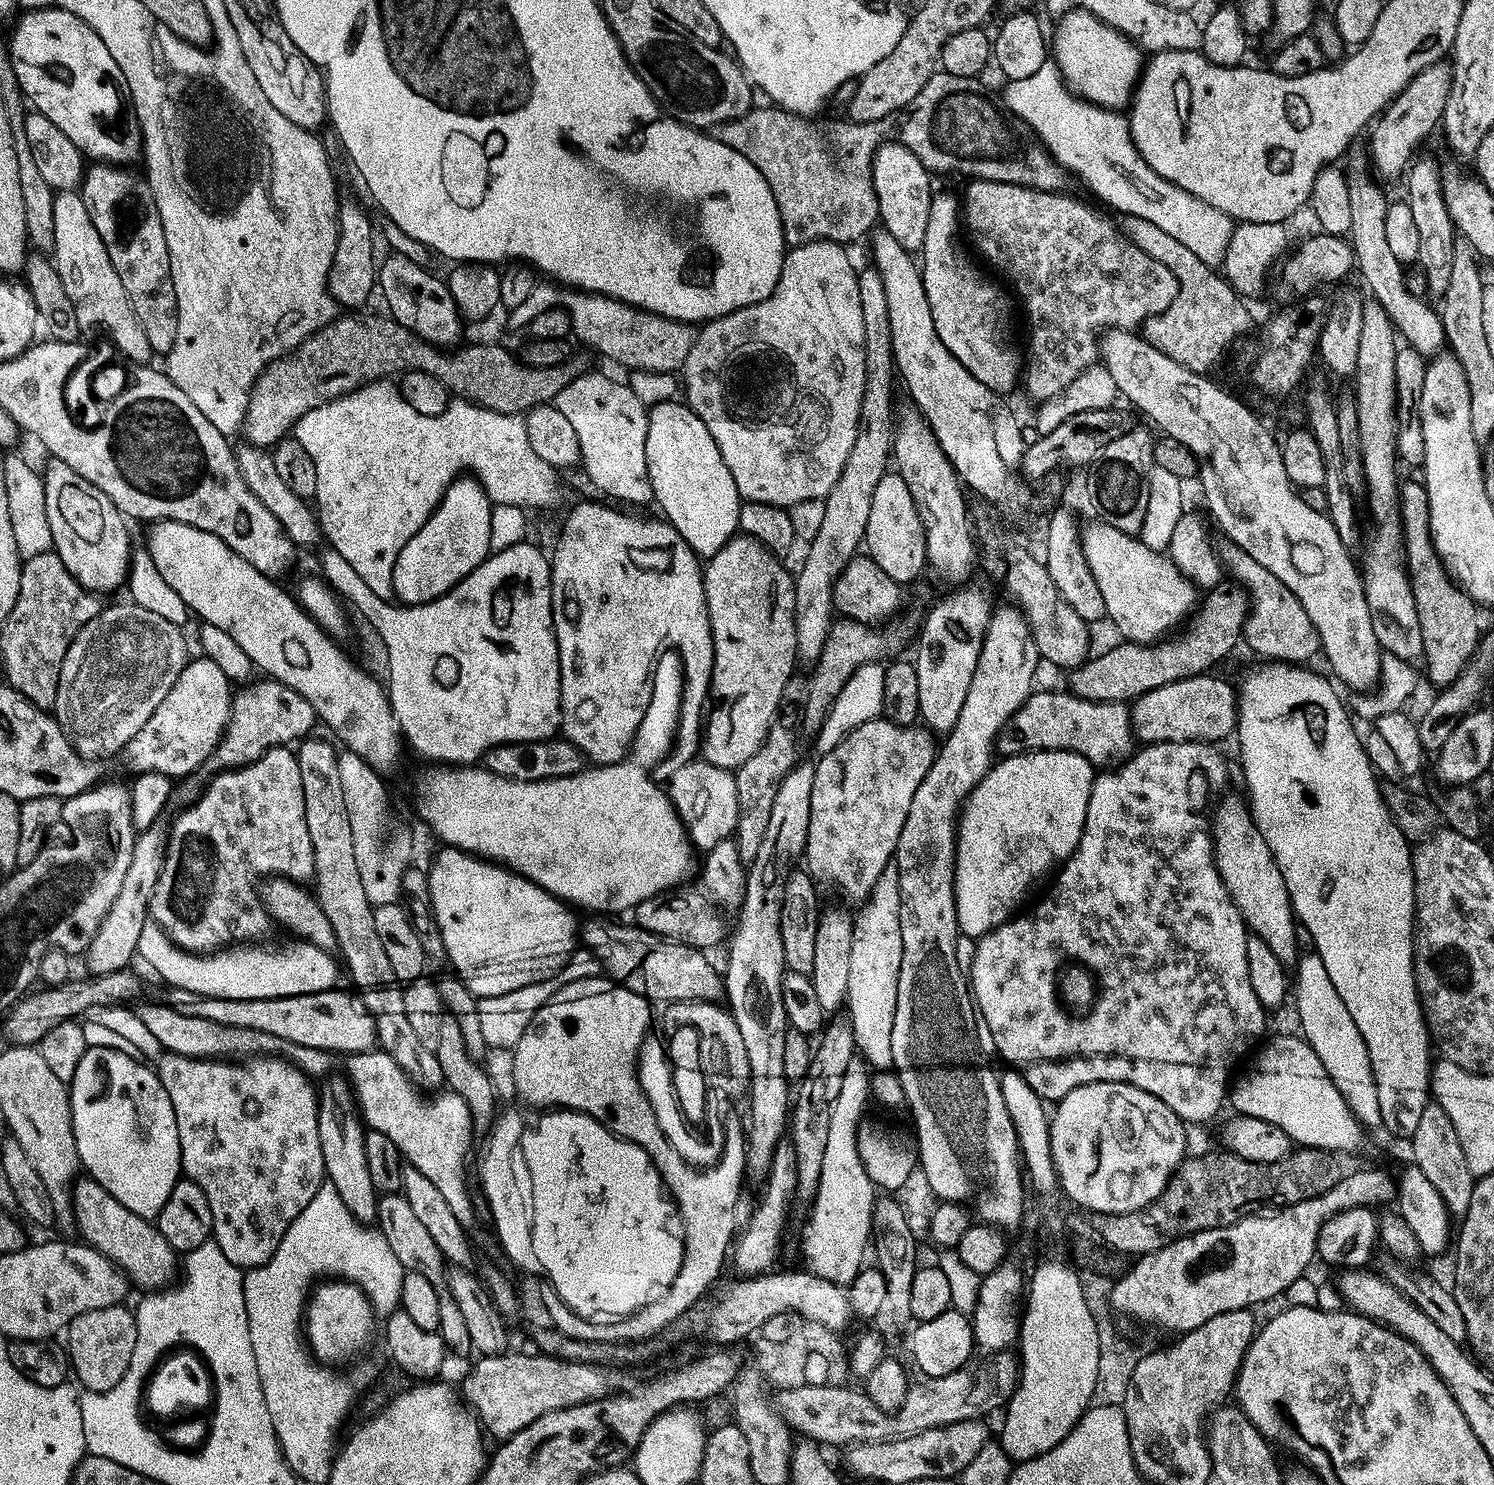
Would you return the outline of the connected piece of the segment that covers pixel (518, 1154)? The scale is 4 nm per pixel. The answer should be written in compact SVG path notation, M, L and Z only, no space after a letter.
M508 1110L497 1115L485 1143L486 1150L480 1168L482 1188L488 1195L492 1207L492 1224L504 1252L524 1272L533 1272L538 1278L544 1276L545 1264L534 1254L532 1245L532 1214L526 1207L532 1203L533 1187L521 1148L521 1134L524 1129L519 1116Z

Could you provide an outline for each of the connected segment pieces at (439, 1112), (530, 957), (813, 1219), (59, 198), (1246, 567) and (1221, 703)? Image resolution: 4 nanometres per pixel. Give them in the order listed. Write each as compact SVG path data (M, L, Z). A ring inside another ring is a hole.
M369 1050L353 1055L348 1064L350 1087L363 1123L373 1132L386 1134L411 1167L418 1169L442 1193L446 1206L466 1230L476 1224L476 1208L468 1193L464 1167L474 1139L472 1112L458 1093L440 1090L427 1100L390 1054ZM437 1095L437 1096L436 1096Z
M444 846L433 857L427 873L432 913L440 928L444 956L456 967L455 975L464 981L477 998L510 994L510 990L549 979L559 973L577 947L578 920L576 924L572 917L573 909L557 896L551 896L542 886L499 862Z
M854 1054L850 1058L850 1062L846 1065L846 1072L842 1074L842 1087L838 1090L838 1098L834 1098L834 1106L830 1106L830 1127L828 1135L826 1137L826 1150L822 1157L822 1172L818 1178L818 1190L815 1196L810 1201L810 1207L812 1207L812 1213L808 1216L808 1221L804 1224L804 1264L803 1267L807 1271L815 1274L818 1278L823 1280L829 1280L835 1284L841 1286L847 1286L852 1283L852 1279L862 1269L862 1265L865 1263L864 1260L864 1247L869 1247L870 1237L872 1236L872 1210L878 1199L877 1189L874 1187L872 1179L866 1174L866 1166L862 1166L862 1158L858 1154L858 1138L857 1134L860 1133L860 1125L862 1123L862 1117L860 1115L864 1112L864 1107L870 1104L870 1065L863 1056Z
M79 191L61 192L54 198L54 246L51 255L60 275L62 291L70 296L78 309L88 308L87 327L88 324L92 328L116 327L120 332L128 332L132 340L141 339L140 325L132 315L132 304L106 254L106 246L102 246L102 238L98 238L98 230L94 230L94 222L90 222L84 197Z
M1227 538L1215 541L1216 555L1225 573L1228 572L1233 581L1239 584L1248 594L1250 607L1248 616L1244 619L1243 643L1248 643L1248 648L1258 655L1264 656L1268 662L1308 662L1312 655L1321 651L1320 636L1314 630L1306 610L1302 610L1302 604L1266 566L1258 566L1246 550L1242 550L1235 542Z
M1205 674L1203 676L1191 676L1185 680L1178 682L1170 682L1166 686L1158 686L1154 690L1150 690L1146 694L1136 697L1134 703L1131 705L1130 711L1132 714L1132 735L1137 741L1143 742L1145 745L1161 744L1162 742L1186 742L1187 740L1199 740L1201 742L1220 742L1216 740L1224 740L1227 736L1231 737L1236 731L1236 706L1238 703L1238 692L1235 687L1232 688L1224 680L1219 680L1218 677L1212 676L1216 674Z

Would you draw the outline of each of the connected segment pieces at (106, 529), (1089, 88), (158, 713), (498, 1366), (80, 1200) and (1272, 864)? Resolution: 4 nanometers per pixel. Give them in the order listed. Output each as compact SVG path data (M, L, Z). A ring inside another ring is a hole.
M52 458L49 464L42 468L44 493L46 494L46 522L50 526L52 548L58 558L62 558L62 566L70 570L72 577L77 580L87 592L105 594L112 592L120 583L129 579L129 563L131 561L130 528L127 528L126 517L117 510L114 502L94 486L94 482L86 482L78 470L70 470L66 462Z
M1069 8L1055 21L1055 24L1056 33L1053 36L1051 33L1050 36L1050 56L1058 66L1061 76L1064 77L1065 84L1089 104L1097 104L1100 108L1107 110L1127 109L1140 83L1141 71L1146 64L1146 56L1143 56L1145 53L1141 45L1113 28L1112 25L1103 24L1094 13L1084 8Z
M205 658L189 659L170 694L162 698L146 726L142 726L122 749L122 757L136 774L157 772L173 778L191 777L195 768L211 761L212 751L223 738L233 695L233 685L214 662Z
M514 1352L502 1356L480 1356L464 1380L464 1392L462 1388L463 1403L475 1413L481 1425L489 1433L492 1431L494 1435L500 1436L499 1438L513 1436L518 1430L530 1426L530 1422L542 1418L542 1414L572 1408L575 1404L586 1403L588 1400L600 1400L613 1393L619 1393L625 1387L623 1386L625 1373L612 1366L579 1364L559 1360L557 1356L543 1354L527 1356L524 1352Z
M80 1178L72 1185L72 1219L75 1231L84 1235L83 1243L97 1248L135 1287L163 1290L177 1279L178 1253L162 1238L155 1223L126 1210L97 1180Z
M1228 796L1217 806L1216 812L1214 808L1210 831L1216 869L1249 933L1262 938L1262 942L1274 950L1278 959L1292 962L1298 956L1298 921L1292 910L1290 894L1286 890L1286 878L1282 878L1282 870L1274 854L1270 854L1270 846L1266 846L1266 838L1262 838L1258 830L1251 807L1241 800L1236 796Z

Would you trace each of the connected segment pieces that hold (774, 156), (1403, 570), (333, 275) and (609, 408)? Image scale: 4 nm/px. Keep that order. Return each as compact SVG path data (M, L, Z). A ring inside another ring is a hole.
M753 107L752 111L737 120L727 120L724 124L715 125L714 135L722 143L738 149L745 147L744 140L772 140L772 144L757 146L754 159L774 194L774 202L782 218L785 245L795 246L809 244L815 240L829 240L832 244L849 246L848 244L854 243L855 240L862 239L864 231L866 236L869 230L875 229L880 219L878 198L872 185L872 157L876 154L877 145L868 144L869 129L863 124L848 122L844 128L845 134L848 135L844 140L845 146L848 147L848 160L840 160L835 165L824 149L823 142L816 137L815 130L808 125L811 123L797 122L798 117L782 107L767 107Z
M1371 298L1365 299L1361 303L1362 310L1362 329L1361 337L1359 338L1358 346L1358 362L1356 363L1356 370L1352 376L1352 382L1354 384L1354 401L1357 406L1357 420L1359 424L1359 440L1361 440L1361 459L1363 461L1363 474L1366 478L1366 499L1368 498L1368 508L1370 510L1371 516L1374 518L1374 536L1376 542L1373 544L1372 549L1370 549L1365 558L1364 564L1362 560L1362 575L1364 577L1364 593L1366 594L1367 605L1370 609L1371 621L1374 627L1374 636L1378 639L1378 642L1381 646L1381 649L1391 656L1400 657L1403 660L1409 662L1416 662L1416 659L1419 661L1424 654L1423 650L1423 640L1420 630L1420 622L1418 622L1418 614L1415 608L1415 602L1413 598L1413 592L1411 590L1411 584L1409 582L1407 567L1405 566L1405 549L1404 549L1404 540L1402 534L1402 520L1400 517L1400 491L1401 483L1400 479L1398 480L1398 466L1400 467L1399 455L1396 451L1396 379L1394 378L1394 364L1397 361L1397 347L1398 347L1398 336L1395 331L1395 326L1392 323L1392 320L1389 319L1386 314L1386 310L1382 310L1382 306L1378 301Z
M344 195L339 197L337 203L337 236L334 260L331 263L330 274L328 275L328 292L343 307L354 303L360 306L369 298L371 292L374 292L378 280L378 263L373 260L372 254L372 232L374 229L374 223L352 197Z
M589 370L583 376L574 378L566 390L559 392L554 403L578 436L582 469L589 482L598 491L624 504L651 505L652 487L646 466L649 409L638 402L638 394L634 394L631 386Z

